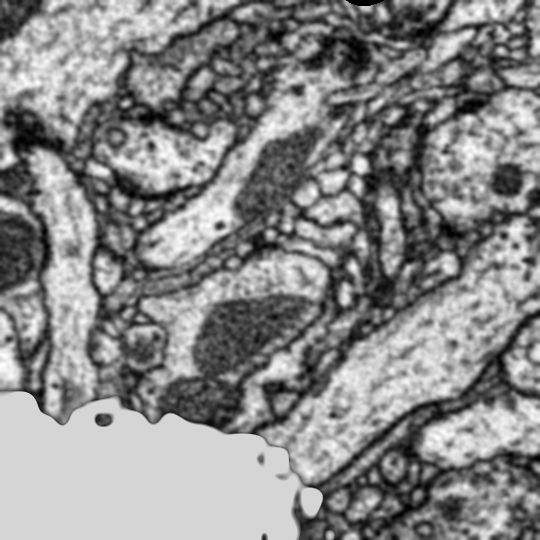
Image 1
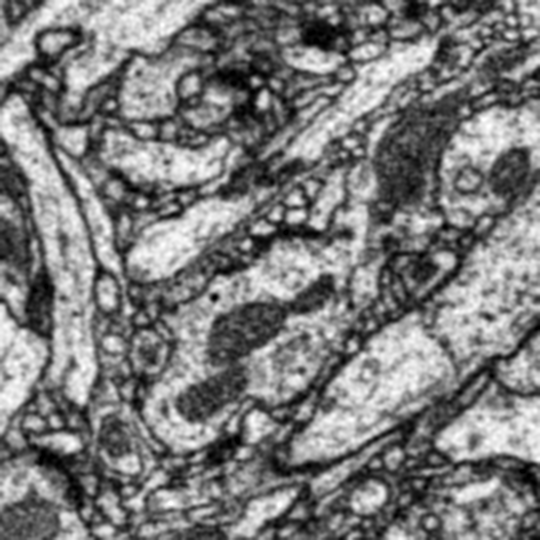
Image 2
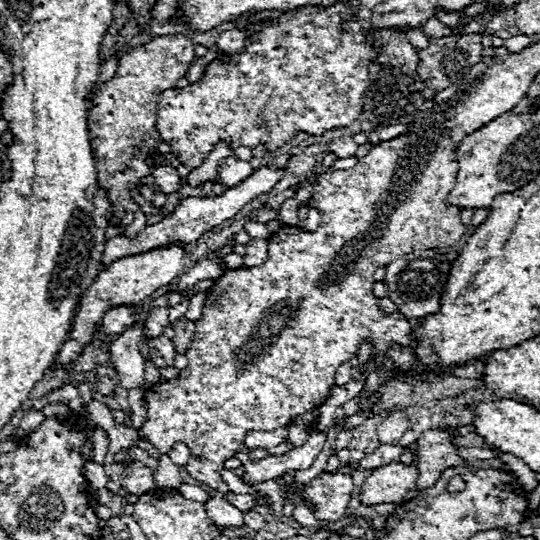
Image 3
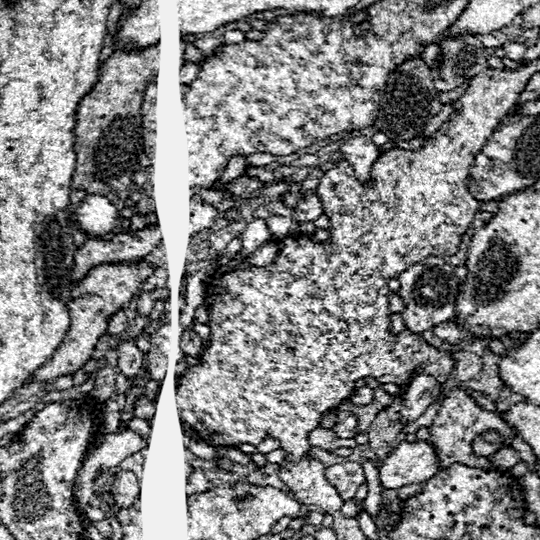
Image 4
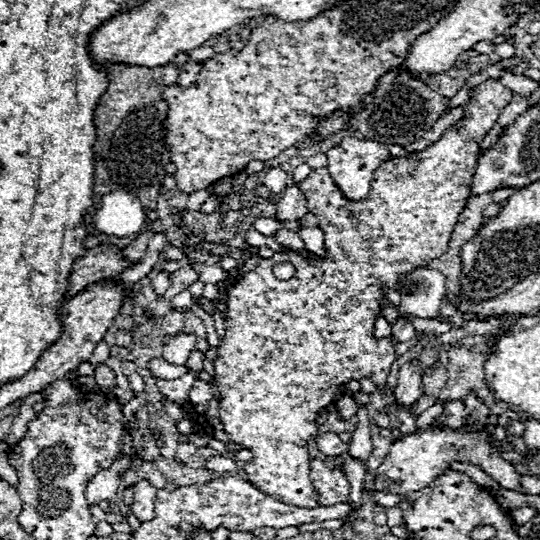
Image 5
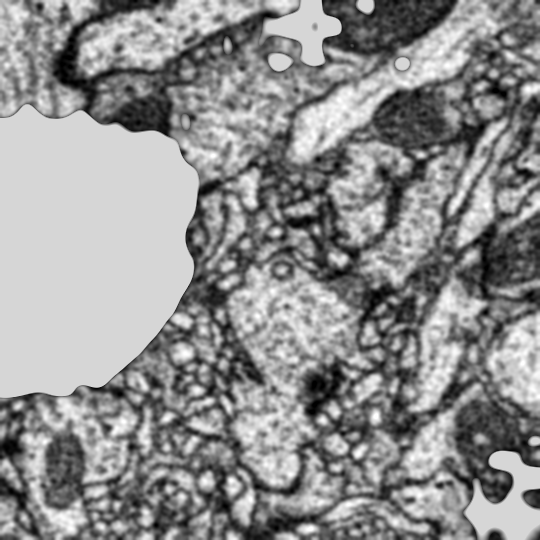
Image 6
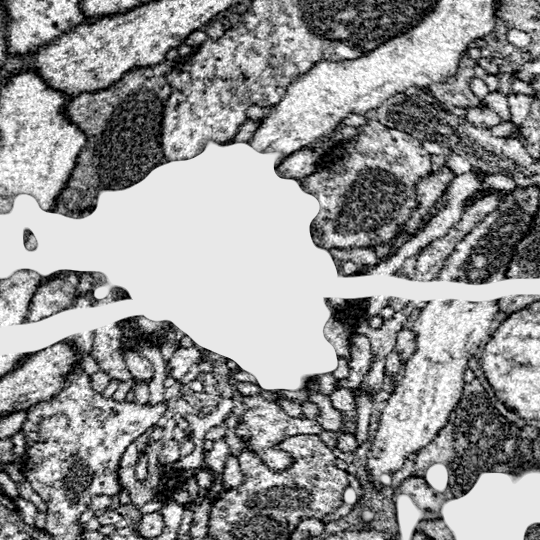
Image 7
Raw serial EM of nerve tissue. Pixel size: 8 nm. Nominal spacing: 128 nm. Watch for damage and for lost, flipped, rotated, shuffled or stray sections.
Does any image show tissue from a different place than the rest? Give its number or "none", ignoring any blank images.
none

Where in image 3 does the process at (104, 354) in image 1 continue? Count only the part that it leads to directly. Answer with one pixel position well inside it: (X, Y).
(125, 351)

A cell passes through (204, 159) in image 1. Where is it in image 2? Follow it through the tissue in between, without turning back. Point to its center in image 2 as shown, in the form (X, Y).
(154, 167)

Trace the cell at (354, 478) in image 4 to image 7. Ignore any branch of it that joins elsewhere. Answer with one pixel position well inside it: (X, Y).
(254, 518)

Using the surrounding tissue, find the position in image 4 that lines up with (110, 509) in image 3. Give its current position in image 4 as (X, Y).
(94, 509)

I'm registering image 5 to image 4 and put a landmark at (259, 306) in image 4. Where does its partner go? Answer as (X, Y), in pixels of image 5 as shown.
(258, 305)

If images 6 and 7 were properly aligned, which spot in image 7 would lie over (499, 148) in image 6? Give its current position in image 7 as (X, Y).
(499, 156)

